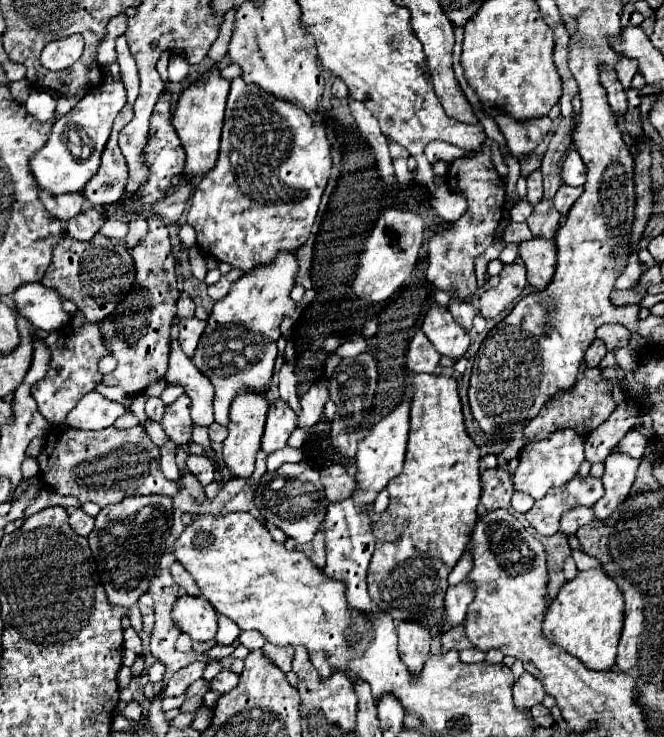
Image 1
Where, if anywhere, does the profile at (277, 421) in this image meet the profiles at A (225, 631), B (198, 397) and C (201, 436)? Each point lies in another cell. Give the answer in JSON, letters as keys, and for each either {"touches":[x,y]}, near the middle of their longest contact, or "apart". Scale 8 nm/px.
{"A":"apart","B":"apart","C":"apart"}

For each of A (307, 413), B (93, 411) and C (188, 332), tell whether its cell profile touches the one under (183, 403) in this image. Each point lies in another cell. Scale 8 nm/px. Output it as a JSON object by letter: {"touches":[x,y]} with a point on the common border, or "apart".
{"A":"apart","B":"apart","C":"apart"}

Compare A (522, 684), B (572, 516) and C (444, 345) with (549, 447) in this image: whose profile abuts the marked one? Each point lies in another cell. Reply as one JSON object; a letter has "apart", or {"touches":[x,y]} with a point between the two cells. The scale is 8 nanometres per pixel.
{"A":"apart","B":"apart","C":"apart"}

